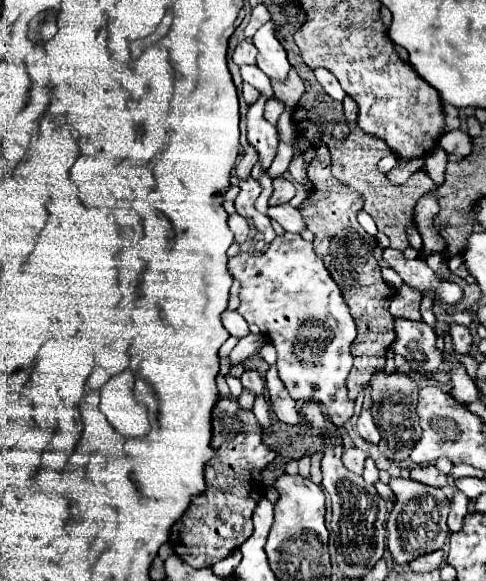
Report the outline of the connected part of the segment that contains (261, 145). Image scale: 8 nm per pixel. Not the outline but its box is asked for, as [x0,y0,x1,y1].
[247,97,277,169]

